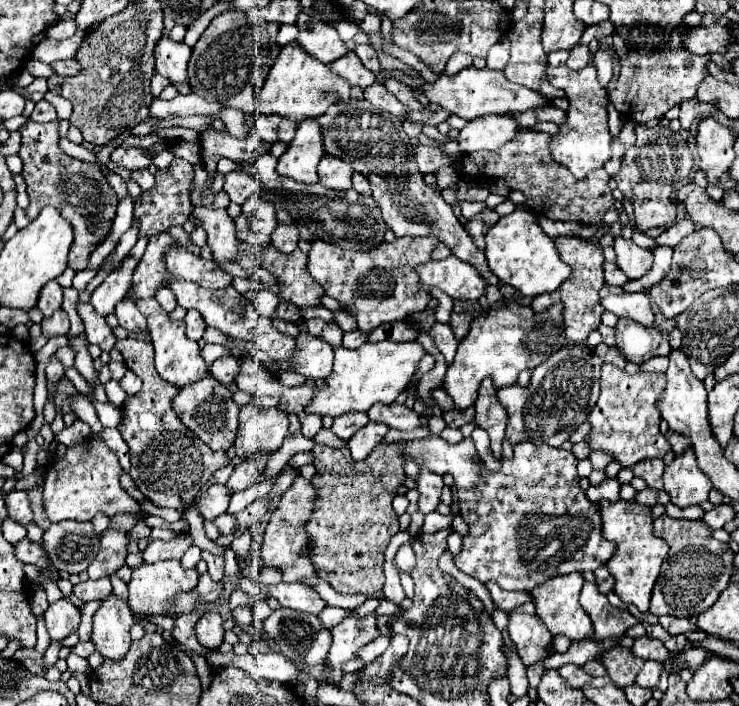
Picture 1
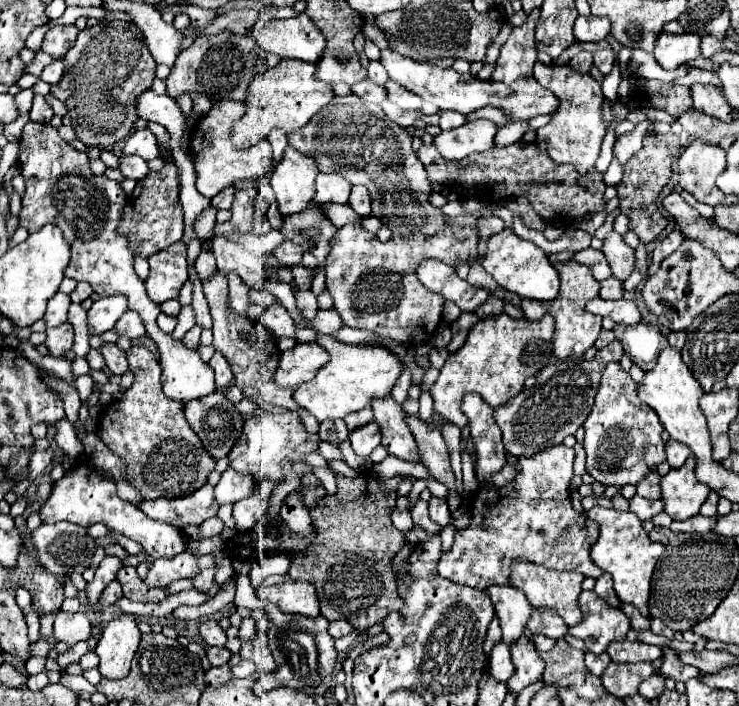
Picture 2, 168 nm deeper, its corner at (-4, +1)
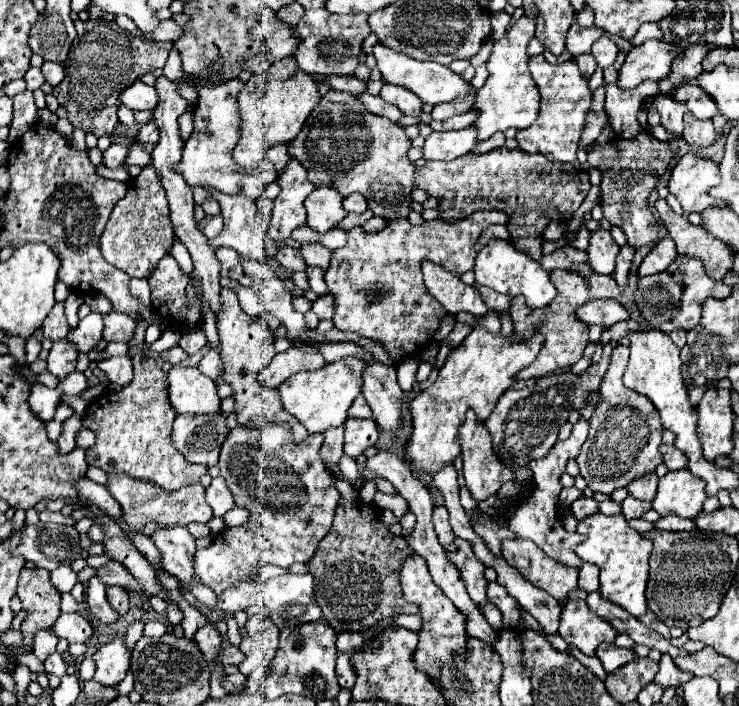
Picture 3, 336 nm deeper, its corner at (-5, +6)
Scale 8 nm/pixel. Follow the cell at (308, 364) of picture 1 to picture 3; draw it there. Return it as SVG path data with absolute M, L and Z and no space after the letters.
M291 346L289 350L277 354L271 364L261 370L259 382L267 388L279 388L279 384L283 384L283 380L289 376L305 370L317 370L321 366L325 366L325 360L319 356L319 352L315 352L315 348Z

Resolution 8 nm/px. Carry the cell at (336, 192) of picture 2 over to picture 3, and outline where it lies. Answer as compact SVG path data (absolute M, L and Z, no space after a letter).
M329 186L315 188L305 200L305 210L307 226L319 234L329 232L347 216L343 212L343 196L339 196L339 192Z

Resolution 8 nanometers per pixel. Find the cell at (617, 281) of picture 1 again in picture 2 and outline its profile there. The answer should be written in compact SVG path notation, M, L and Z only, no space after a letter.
M588 247L588 249L584 249L584 251L578 251L578 253L574 255L574 259L576 259L578 263L590 265L592 271L594 271L594 277L596 277L598 281L604 281L604 279L612 277L612 271L610 271L610 265L608 265L604 253L600 253L600 251L592 249L592 247Z

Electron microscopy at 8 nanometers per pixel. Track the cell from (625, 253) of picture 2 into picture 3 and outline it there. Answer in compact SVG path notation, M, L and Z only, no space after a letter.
M603 228L591 232L587 246L587 264L599 274L611 274L615 270L615 256L619 254L619 246L613 242L611 234Z

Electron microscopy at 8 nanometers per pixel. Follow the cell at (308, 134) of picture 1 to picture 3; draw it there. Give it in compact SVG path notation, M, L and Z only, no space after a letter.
M289 160L285 172L279 176L279 186L281 194L275 198L269 238L277 248L283 248L287 246L285 240L291 238L291 232L305 224L303 202L315 186L307 180L307 170L297 160Z

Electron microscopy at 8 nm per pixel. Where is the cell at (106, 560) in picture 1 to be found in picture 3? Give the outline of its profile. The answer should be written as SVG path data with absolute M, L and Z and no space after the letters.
M93 576L91 582L89 582L89 588L87 588L87 600L85 600L89 612L93 616L97 616L99 622L103 624L111 624L111 622L117 622L119 620L119 614L111 608L111 604L107 602L107 596L105 596L105 584Z

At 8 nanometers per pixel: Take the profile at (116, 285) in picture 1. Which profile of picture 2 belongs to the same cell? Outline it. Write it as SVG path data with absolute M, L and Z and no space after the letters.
M120 293L96 299L92 303L92 307L88 309L90 333L104 333L104 331L112 329L126 309L128 309L126 297Z

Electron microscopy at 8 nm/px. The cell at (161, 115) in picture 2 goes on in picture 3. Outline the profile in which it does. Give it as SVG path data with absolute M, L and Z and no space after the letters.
M137 80L137 84L131 84L131 88L125 88L119 94L119 100L131 110L153 110L159 98L153 86L147 86L141 80Z

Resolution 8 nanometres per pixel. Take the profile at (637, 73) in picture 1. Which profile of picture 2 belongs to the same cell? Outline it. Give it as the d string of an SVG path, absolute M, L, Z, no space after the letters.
M674 85L672 87L672 107L658 107L668 111L674 117L680 117L686 109L692 107L692 97L690 97L691 87L684 85Z

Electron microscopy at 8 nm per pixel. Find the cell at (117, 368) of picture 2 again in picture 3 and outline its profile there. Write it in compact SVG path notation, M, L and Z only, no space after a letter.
M115 356L111 360L101 360L97 364L97 368L107 374L111 384L129 386L131 380L133 380L133 366L131 366L131 358L129 356Z

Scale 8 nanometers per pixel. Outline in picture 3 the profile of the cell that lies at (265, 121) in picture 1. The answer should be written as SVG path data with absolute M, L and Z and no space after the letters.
M275 146L267 152L267 158L269 162L275 166L275 170L281 174L285 170L285 164L289 162L289 156L287 156L287 146Z

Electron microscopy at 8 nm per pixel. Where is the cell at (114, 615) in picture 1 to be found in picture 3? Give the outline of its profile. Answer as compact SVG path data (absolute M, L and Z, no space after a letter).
M115 638L111 644L101 646L93 660L97 664L95 680L103 686L117 686L129 670L129 650L125 648L125 640Z

